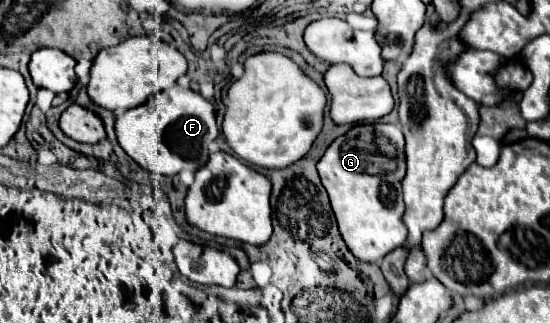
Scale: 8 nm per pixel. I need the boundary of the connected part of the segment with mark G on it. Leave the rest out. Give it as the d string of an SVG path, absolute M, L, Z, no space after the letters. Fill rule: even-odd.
M358 124L350 128L344 136L336 138L324 156L318 162L318 174L322 178L322 186L330 196L332 210L338 220L340 234L344 242L350 246L350 252L364 262L378 262L388 252L406 244L408 230L402 222L406 212L406 204L402 200L402 178L406 174L406 150L404 150L404 134L396 124Z

